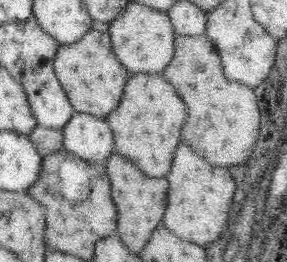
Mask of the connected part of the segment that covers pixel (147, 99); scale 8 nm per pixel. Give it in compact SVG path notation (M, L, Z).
M132 73L123 88L119 106L104 118L113 133L115 152L129 159L148 177L163 178L169 174L173 150L179 144L179 132L187 120L187 106L162 75Z

